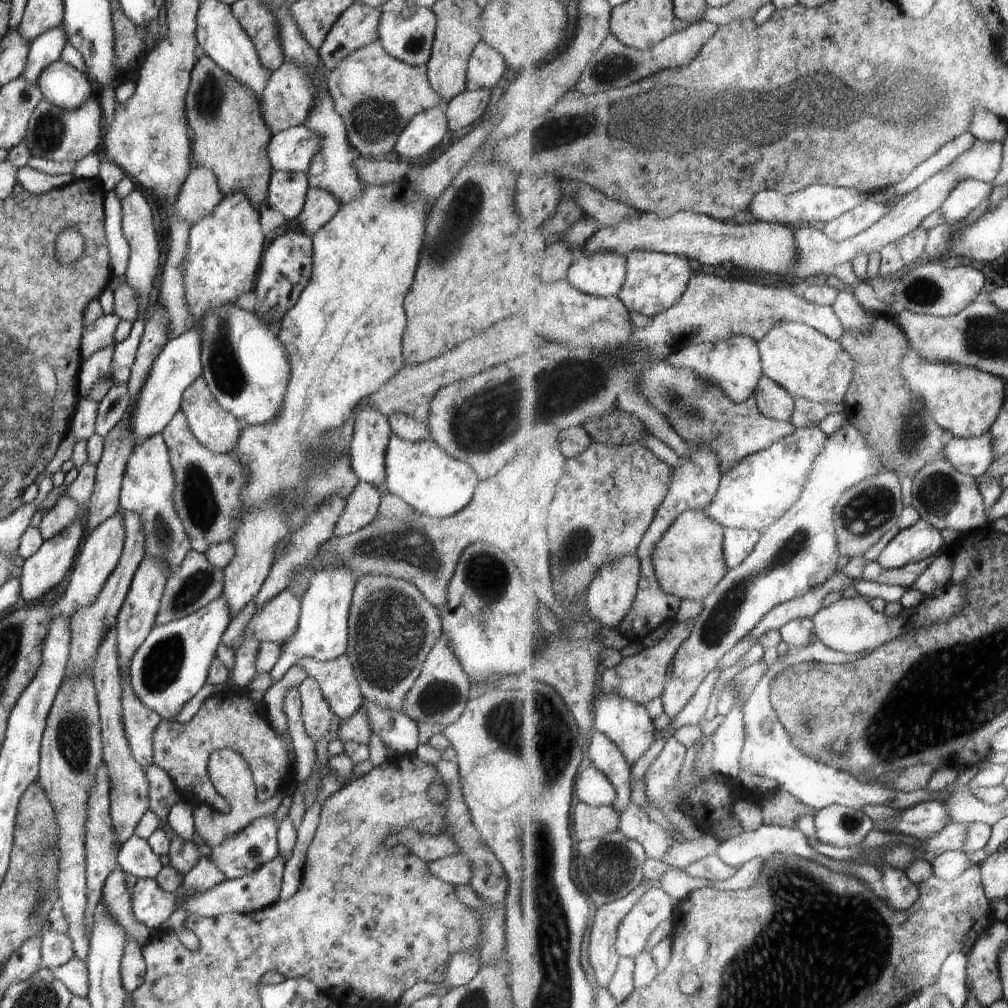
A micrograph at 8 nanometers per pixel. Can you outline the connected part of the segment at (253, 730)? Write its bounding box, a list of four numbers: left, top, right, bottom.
[152,689,288,814]

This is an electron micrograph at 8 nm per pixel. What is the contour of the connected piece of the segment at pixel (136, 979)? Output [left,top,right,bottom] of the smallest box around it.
[120,937,145,994]

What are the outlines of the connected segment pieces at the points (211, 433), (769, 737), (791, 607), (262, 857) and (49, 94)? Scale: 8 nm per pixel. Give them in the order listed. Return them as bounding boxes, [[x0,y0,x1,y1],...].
[[180,376,244,455],[741,671,897,811],[750,573,854,640],[208,812,279,879],[37,61,96,112]]

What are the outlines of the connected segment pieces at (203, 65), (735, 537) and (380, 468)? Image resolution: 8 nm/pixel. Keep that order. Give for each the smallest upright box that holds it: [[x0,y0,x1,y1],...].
[[185,53,273,210],[726,527,762,569],[350,398,393,495]]

